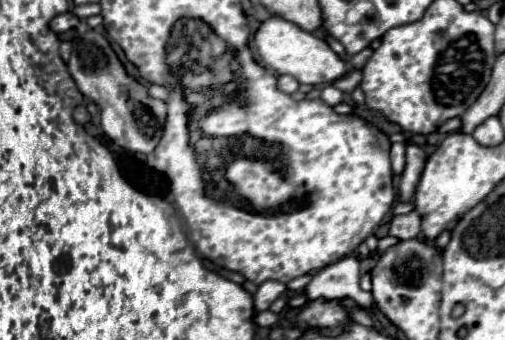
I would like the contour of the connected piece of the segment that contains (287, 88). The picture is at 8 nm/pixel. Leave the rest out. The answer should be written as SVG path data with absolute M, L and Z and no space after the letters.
M281 75L281 77L277 79L277 87L279 87L283 93L295 93L297 87L299 87L299 83L297 83L291 75Z

